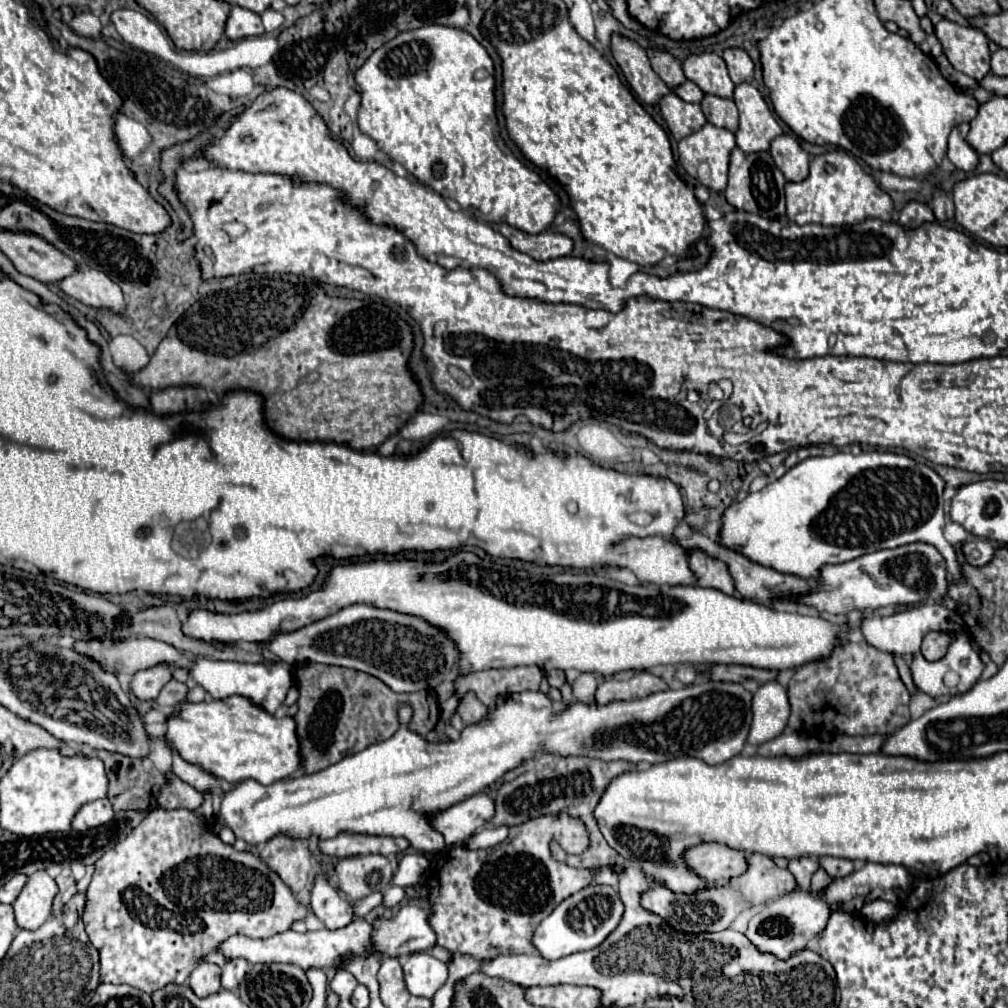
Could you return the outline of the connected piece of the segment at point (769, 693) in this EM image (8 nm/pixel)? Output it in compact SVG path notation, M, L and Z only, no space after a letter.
M775 680L765 682L753 694L753 722L747 740L753 746L759 746L781 734L787 726L787 720L789 720L787 690Z

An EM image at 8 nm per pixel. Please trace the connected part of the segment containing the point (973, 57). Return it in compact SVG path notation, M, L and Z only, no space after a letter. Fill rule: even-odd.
M939 20L935 34L943 46L945 56L951 66L975 80L989 74L991 52L987 46L987 36L975 26L961 26L951 20Z

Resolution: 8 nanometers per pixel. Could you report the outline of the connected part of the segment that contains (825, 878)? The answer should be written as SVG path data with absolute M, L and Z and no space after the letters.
M819 868L819 870L813 874L813 880L811 880L813 894L821 894L821 890L823 890L831 880L833 880L833 878L831 878L823 868Z

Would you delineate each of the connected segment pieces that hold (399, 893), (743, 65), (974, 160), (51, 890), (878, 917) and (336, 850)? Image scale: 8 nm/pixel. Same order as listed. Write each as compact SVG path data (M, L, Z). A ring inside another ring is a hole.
M387 886L383 890L383 906L393 908L403 900L403 896L405 896L405 890L401 886Z
M727 48L723 52L723 60L727 62L729 68L729 76L735 84L743 84L743 82L751 82L753 80L753 70L755 64L749 58L749 54L741 48Z
M961 124L957 128L951 130L949 134L949 152L947 158L965 172L971 172L977 168L979 164L979 154L967 144L967 132L969 132L969 124Z
M43 870L31 874L13 904L17 926L25 930L37 930L51 914L51 904L57 890L59 888L55 880Z
M873 900L873 902L867 902L863 908L861 908L861 914L871 920L871 922L885 922L885 920L891 920L897 916L897 906L891 904L891 902L885 902L885 900Z
M337 834L335 838L321 840L319 848L327 856L347 858L357 854L399 854L409 848L409 840L391 836L369 836L369 834Z

